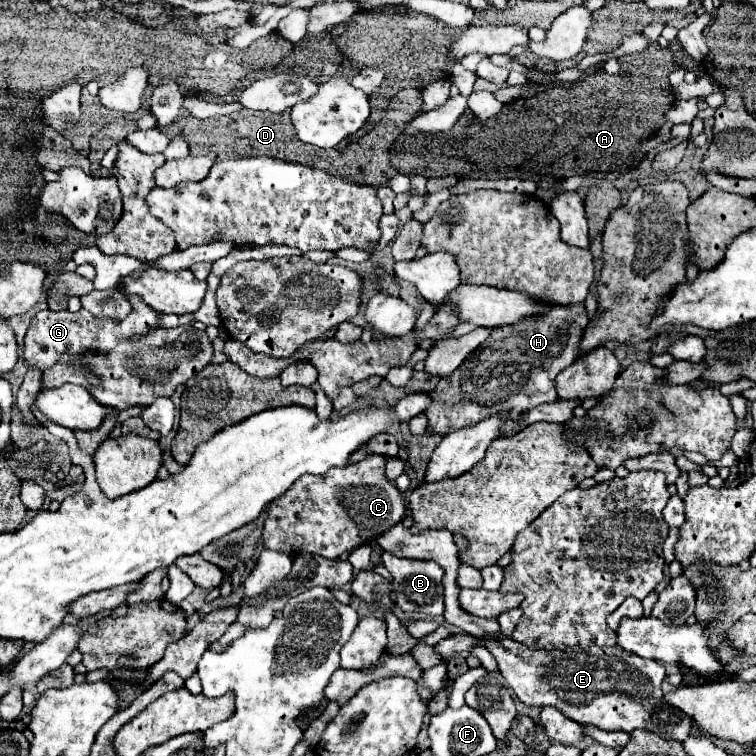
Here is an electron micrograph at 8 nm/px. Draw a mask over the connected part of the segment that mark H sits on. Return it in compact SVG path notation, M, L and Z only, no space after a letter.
M584 304L554 308L546 316L520 322L518 326L494 328L490 336L480 344L448 378L442 378L434 392L432 404L424 410L428 418L428 432L446 436L466 426L474 426L494 414L506 416L508 422L500 428L500 436L512 436L520 432L518 418L522 412L536 408L544 402L556 402L558 394L554 378L568 368L580 356L580 340L588 316Z

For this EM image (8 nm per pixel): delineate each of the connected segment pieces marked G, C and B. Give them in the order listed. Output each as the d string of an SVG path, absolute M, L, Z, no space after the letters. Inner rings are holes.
M130 296L128 300L134 306L134 310L122 322L98 320L84 308L76 314L72 314L68 310L60 310L60 312L42 310L42 312L38 312L32 318L30 328L26 332L26 338L24 338L26 364L28 366L38 366L40 370L46 370L48 366L54 366L58 362L58 358L64 356L64 354L70 354L72 358L78 358L78 354L84 348L104 348L104 350L114 348L124 338L138 338L138 336L148 334L150 330L154 330L154 324L158 322L158 312L152 310L150 306L144 306L140 302L140 298L136 298L136 296Z
M370 454L362 462L332 468L320 476L308 474L298 478L292 484L292 490L270 506L262 534L266 548L286 552L290 558L302 554L338 558L390 530L404 518L406 506L402 492L386 480L384 466L386 456Z
M384 552L382 554L386 570L394 578L394 590L396 590L396 604L404 612L422 612L430 616L440 616L444 612L444 598L442 598L442 576L444 570L432 562L432 560L408 560L408 558L396 558L394 554Z

